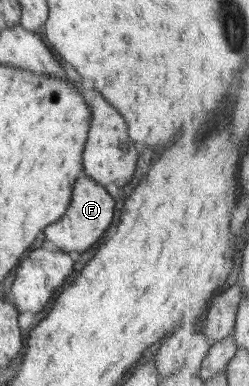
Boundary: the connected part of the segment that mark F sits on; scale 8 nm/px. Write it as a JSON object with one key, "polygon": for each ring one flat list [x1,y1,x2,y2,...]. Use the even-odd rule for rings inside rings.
{"polygon":[[77,179,75,183,75,189,73,189,73,199,71,199,71,205,67,209,67,212,55,225,49,225,45,229,45,237,57,245,59,250,65,252,78,251,83,253,87,251,89,247,93,247,99,237,104,237,110,231,110,225,113,221,113,211,115,207,115,201,113,197,101,185,97,185,95,181,91,179]]}

